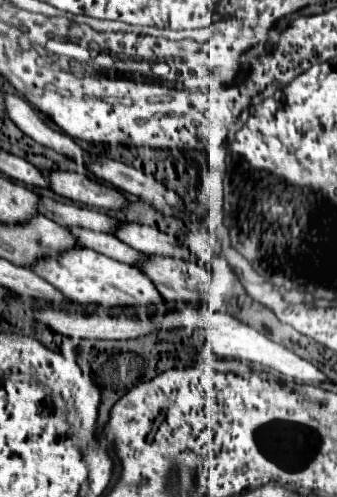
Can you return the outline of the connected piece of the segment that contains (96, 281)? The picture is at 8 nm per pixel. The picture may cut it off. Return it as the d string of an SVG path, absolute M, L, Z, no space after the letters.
M85 247L43 259L35 263L31 271L35 271L39 277L45 277L45 281L61 289L61 293L65 293L71 301L83 305L99 305L109 309L109 307L143 307L163 303L161 293L145 273Z

